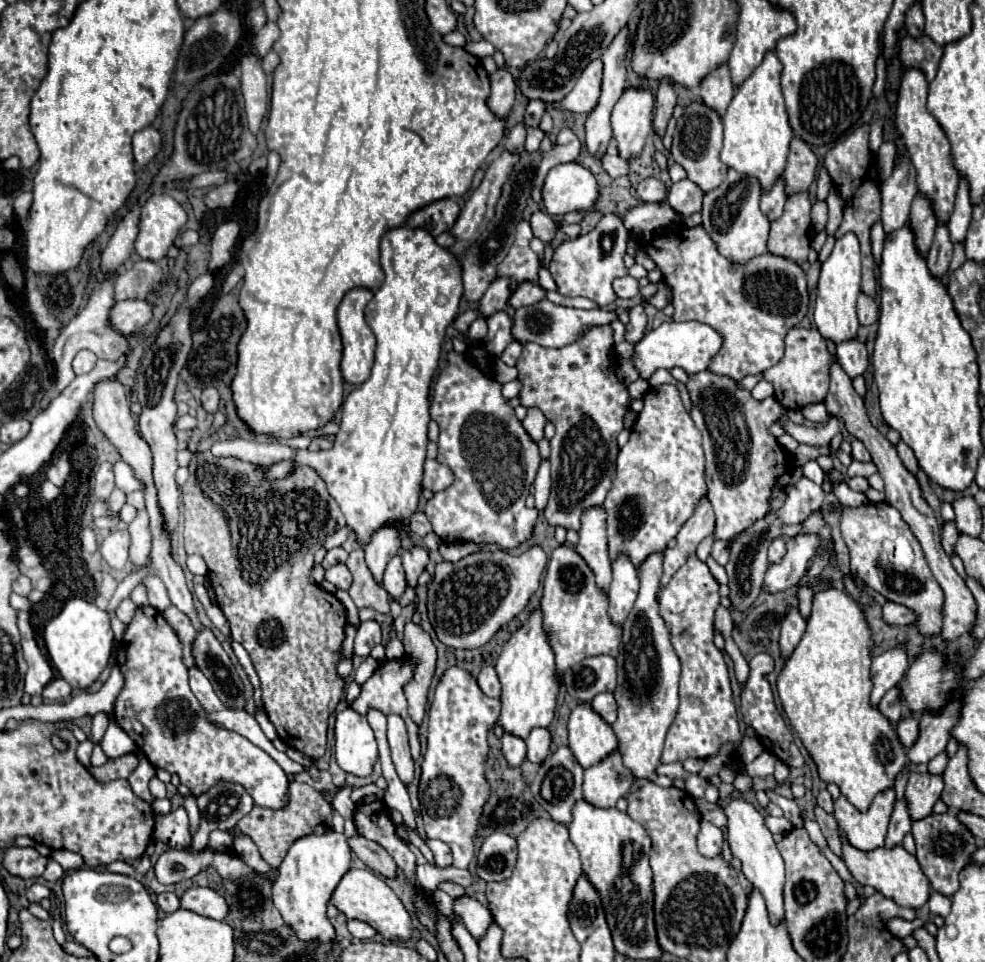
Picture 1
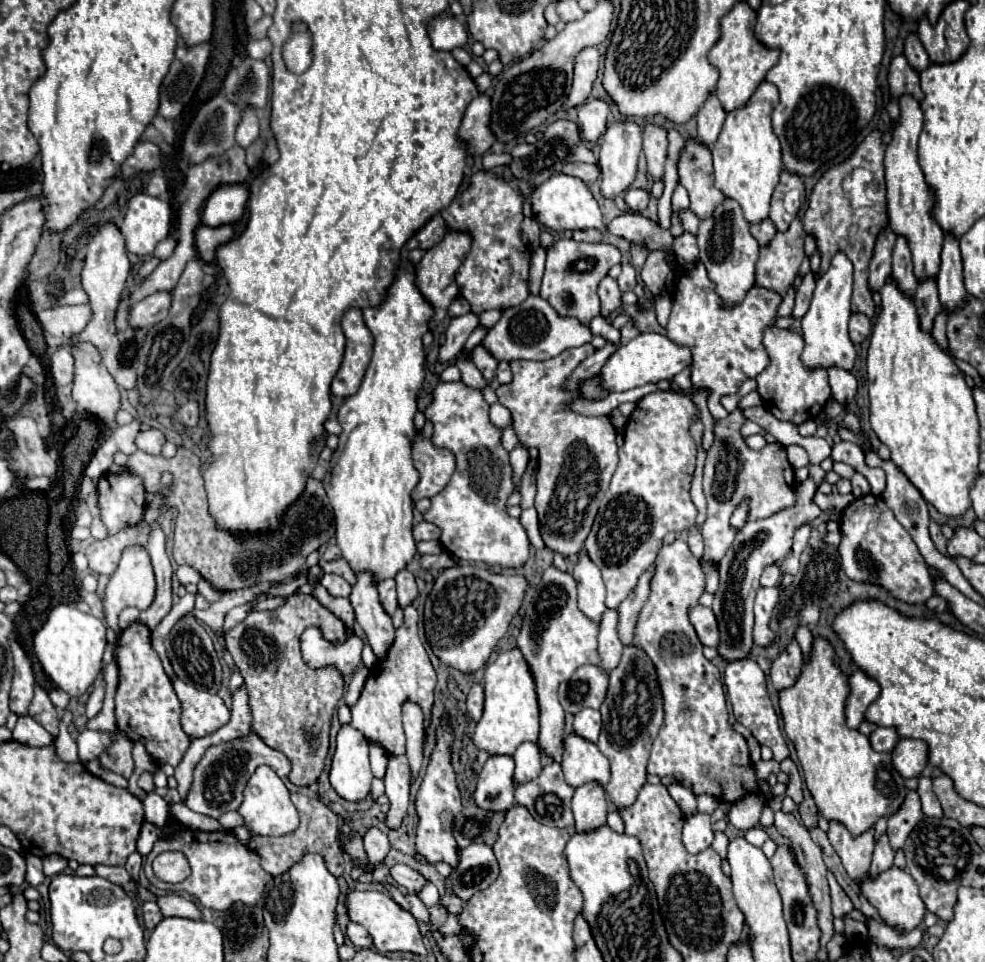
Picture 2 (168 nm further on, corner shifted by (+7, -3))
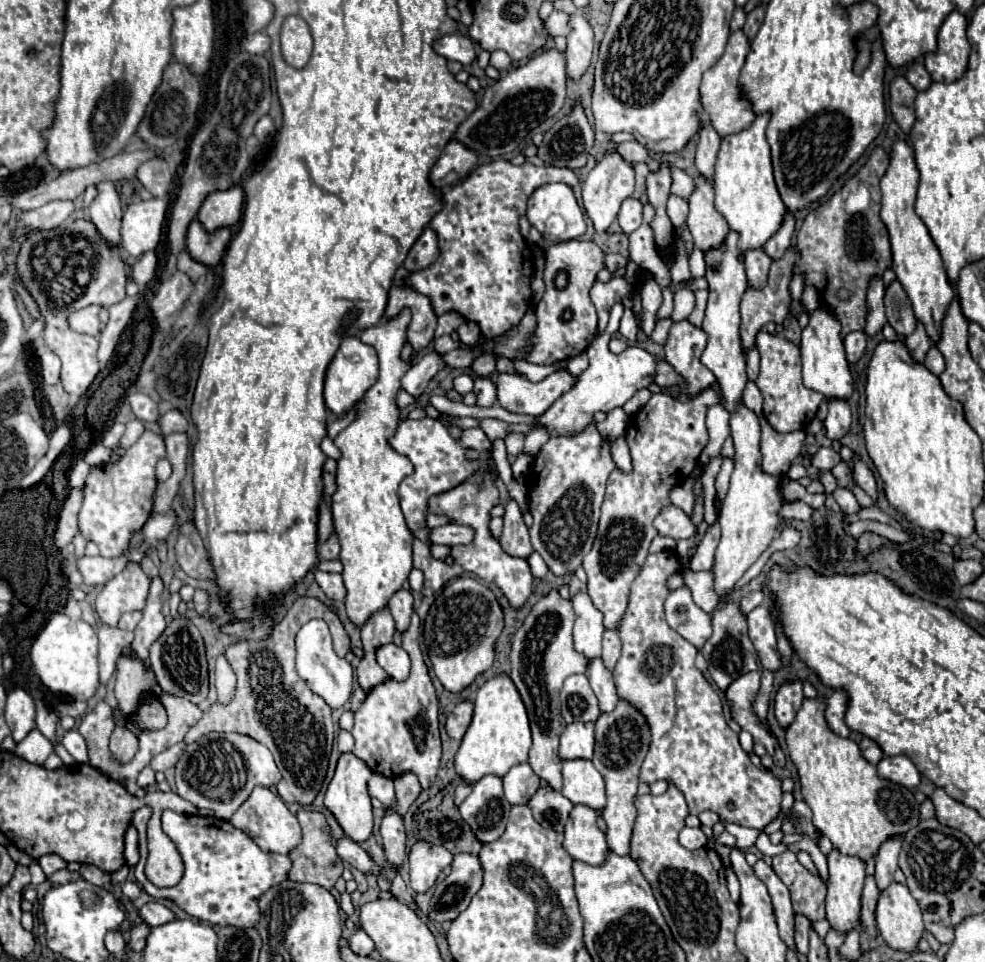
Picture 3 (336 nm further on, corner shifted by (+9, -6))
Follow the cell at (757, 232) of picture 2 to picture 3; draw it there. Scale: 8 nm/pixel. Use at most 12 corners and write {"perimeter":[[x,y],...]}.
{"perimeter":[[763,249],[745,251],[751,289],[765,287],[771,259]]}

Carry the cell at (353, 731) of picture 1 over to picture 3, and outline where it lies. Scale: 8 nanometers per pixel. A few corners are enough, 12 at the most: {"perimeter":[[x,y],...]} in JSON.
{"perimeter":[[339,757],[325,807],[343,833],[363,843],[373,831],[371,769]]}

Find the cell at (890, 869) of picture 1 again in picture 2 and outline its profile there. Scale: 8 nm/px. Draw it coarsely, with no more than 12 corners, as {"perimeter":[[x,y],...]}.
{"perimeter":[[907,870],[861,880],[861,894],[895,930],[927,912]]}

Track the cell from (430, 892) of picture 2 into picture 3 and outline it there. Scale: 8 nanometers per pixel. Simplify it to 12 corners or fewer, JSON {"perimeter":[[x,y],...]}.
{"perimeter":[[417,841],[409,851],[411,887],[425,893],[451,865],[445,847]]}

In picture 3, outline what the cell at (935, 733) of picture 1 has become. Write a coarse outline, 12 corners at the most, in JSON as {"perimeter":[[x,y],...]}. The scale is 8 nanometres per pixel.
{"perimeter":[[907,755],[883,757],[881,779],[907,789],[919,785],[919,771]]}

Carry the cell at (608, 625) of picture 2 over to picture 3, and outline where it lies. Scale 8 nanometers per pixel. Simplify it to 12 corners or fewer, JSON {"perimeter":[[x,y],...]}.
{"perimeter":[[601,657],[591,661],[587,677],[601,713],[613,711],[619,697],[613,675]]}

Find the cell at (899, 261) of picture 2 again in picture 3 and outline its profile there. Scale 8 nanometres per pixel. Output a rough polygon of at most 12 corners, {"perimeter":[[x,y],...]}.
{"perimeter":[[897,281],[885,291],[887,321],[899,337],[917,321],[911,301]]}

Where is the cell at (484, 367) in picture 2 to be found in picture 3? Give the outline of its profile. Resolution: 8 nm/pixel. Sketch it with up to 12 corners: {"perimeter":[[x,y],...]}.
{"perimeter":[[475,379],[477,407],[491,407],[497,391],[491,379]]}

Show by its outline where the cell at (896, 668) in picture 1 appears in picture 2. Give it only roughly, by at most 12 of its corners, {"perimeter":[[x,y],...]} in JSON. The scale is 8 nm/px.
{"perimeter":[[865,672],[849,678],[847,726],[857,728],[881,686]]}

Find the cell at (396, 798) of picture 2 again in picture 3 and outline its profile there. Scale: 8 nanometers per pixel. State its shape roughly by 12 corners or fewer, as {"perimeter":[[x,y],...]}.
{"perimeter":[[389,811],[381,823],[383,851],[395,871],[407,859],[403,819]]}

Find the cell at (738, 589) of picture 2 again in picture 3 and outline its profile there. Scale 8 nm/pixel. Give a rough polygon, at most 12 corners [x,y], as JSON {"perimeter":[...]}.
{"perimeter":[[725,601],[701,647],[721,691],[761,669],[739,605]]}

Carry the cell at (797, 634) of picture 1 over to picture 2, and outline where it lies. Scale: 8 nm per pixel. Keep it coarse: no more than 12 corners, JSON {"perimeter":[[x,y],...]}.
{"perimeter":[[793,638],[771,664],[771,682],[783,690],[797,680],[803,660]]}

